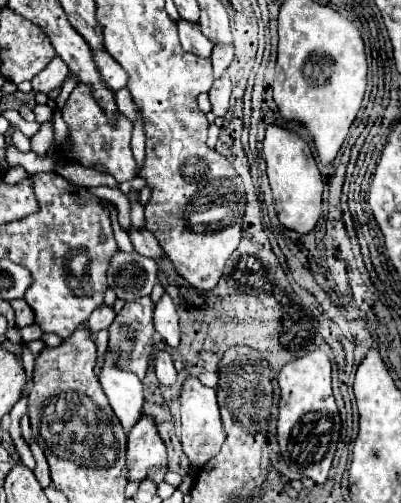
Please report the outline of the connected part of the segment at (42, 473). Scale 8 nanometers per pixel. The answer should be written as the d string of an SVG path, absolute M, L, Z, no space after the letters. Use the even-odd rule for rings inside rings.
M31 441L29 447L31 447L33 457L35 457L35 461L37 461L35 477L37 477L37 481L39 481L43 487L49 487L49 485L51 485L51 477L49 477L49 465L47 465L47 459L45 459L41 447L37 445L37 441Z

